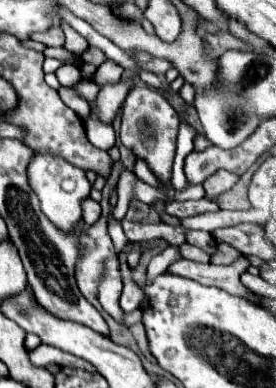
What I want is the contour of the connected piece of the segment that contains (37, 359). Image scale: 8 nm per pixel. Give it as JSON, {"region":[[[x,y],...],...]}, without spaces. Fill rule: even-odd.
{"region":[[[41,344],[35,350],[29,350],[27,356],[29,356],[33,366],[47,366],[49,362],[57,362],[57,364],[71,364],[71,366],[77,366],[77,368],[83,368],[83,370],[91,370],[91,372],[95,370],[89,362],[83,362],[81,358],[75,358],[73,354],[61,352],[59,348],[51,348],[47,344]]]}

